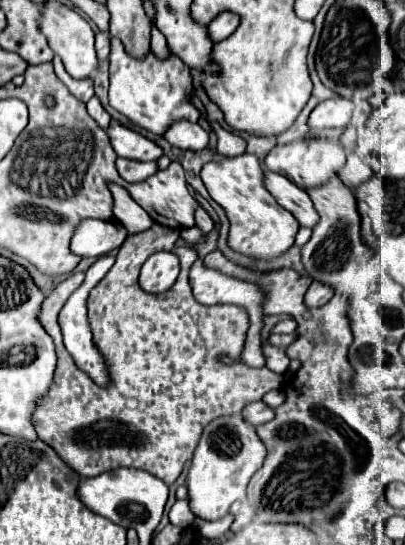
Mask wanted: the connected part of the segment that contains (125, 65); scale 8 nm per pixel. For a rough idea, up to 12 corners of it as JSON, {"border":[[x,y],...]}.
{"border":[[111,38],[109,104],[163,136],[197,122],[189,68]]}

